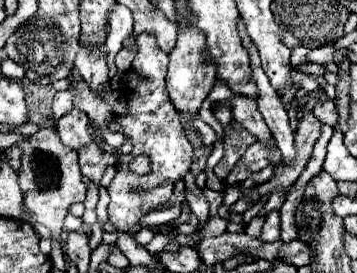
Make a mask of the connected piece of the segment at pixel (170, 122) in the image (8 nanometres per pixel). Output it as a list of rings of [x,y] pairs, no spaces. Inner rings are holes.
[[[141,35],[137,39],[137,47],[139,53],[131,65],[133,75],[131,77],[127,75],[127,83],[123,89],[129,115],[119,119],[119,129],[133,139],[133,151],[119,159],[117,175],[107,187],[111,195],[107,207],[109,221],[117,225],[121,231],[131,231],[145,213],[169,201],[173,193],[173,183],[179,177],[185,177],[185,173],[191,167],[191,155],[193,155],[193,147],[183,133],[179,115],[165,93],[169,55],[165,51],[159,51],[155,39],[151,39],[149,35]],[[139,155],[147,155],[151,159],[151,171],[147,175],[137,175],[129,169],[129,163]]]

